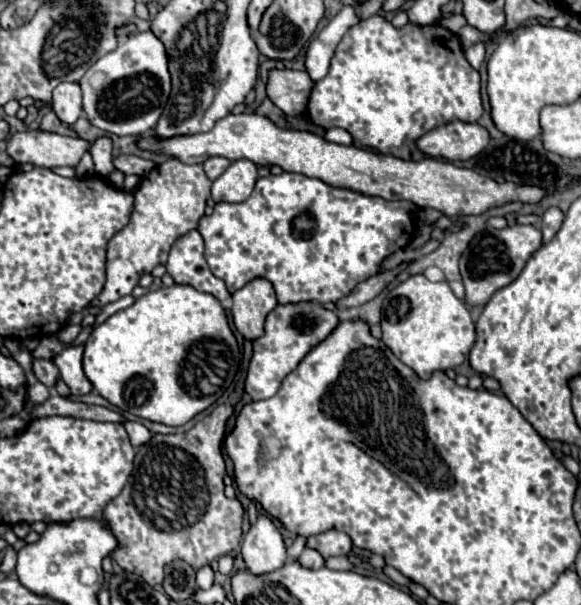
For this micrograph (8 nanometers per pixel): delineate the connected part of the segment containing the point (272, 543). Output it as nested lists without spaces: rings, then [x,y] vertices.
[[[260,516],[258,522],[248,530],[242,542],[242,558],[246,570],[254,576],[274,572],[286,564],[286,546],[272,518]]]

